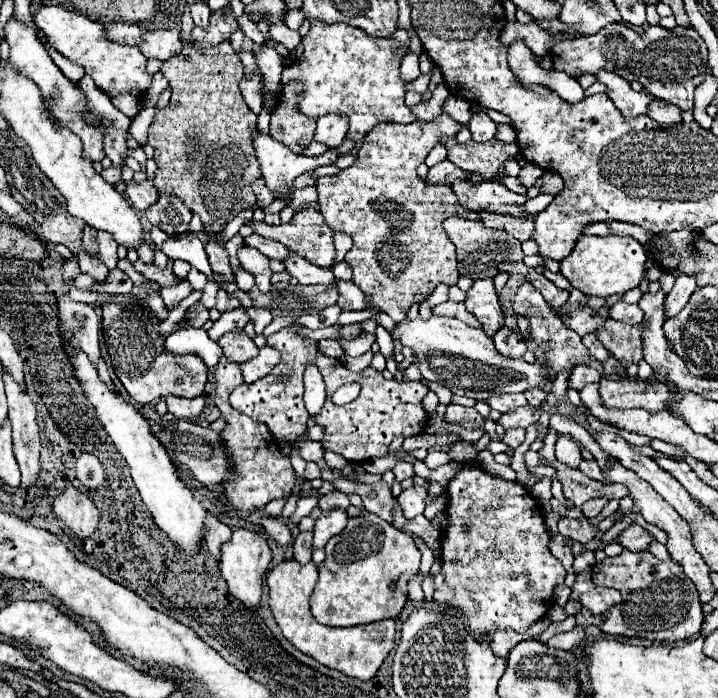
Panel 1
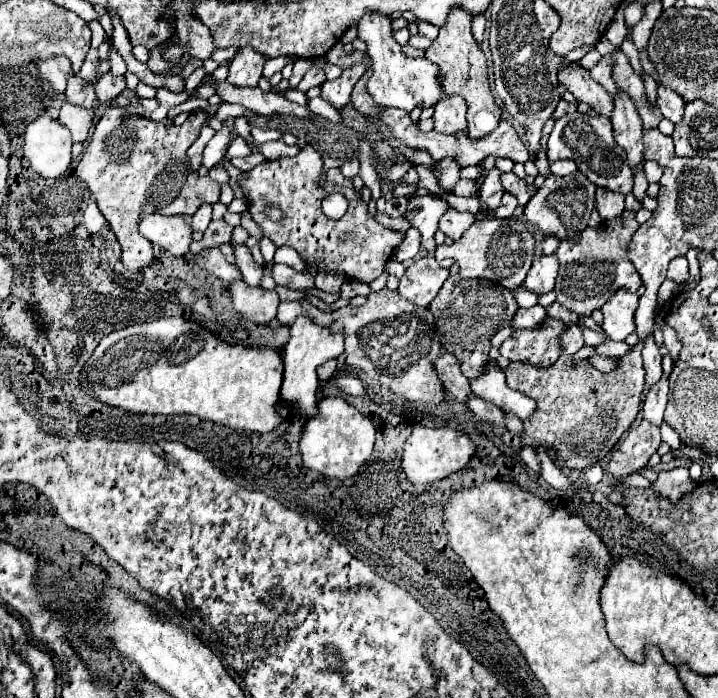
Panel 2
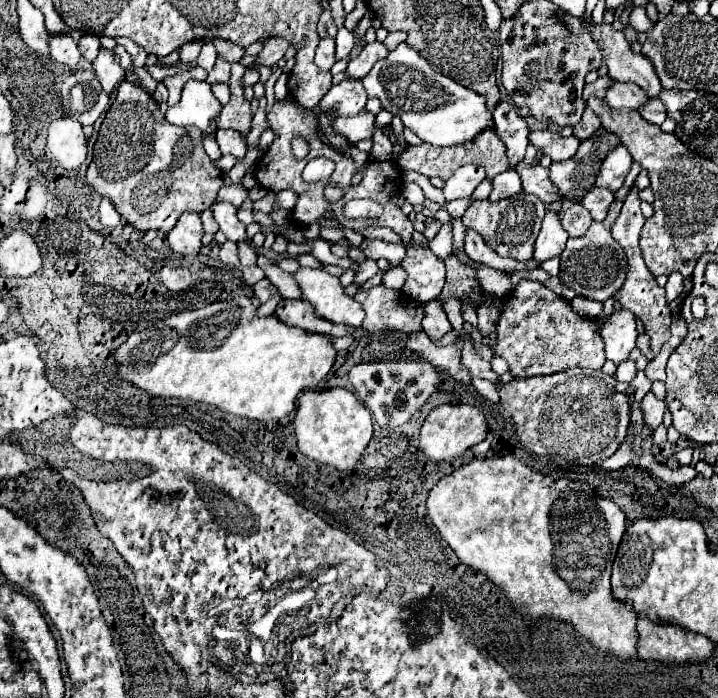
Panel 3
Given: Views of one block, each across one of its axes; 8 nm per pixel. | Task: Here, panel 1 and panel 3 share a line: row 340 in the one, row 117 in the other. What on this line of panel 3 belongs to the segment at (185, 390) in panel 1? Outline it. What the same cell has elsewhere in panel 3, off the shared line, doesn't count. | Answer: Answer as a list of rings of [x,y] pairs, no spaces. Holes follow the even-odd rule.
[[[124,80],[118,86],[116,100],[104,116],[104,122],[94,144],[94,158],[88,168],[88,184],[110,198],[114,208],[132,224],[134,228],[148,232],[152,228],[172,230],[182,212],[204,212],[216,202],[218,188],[222,186],[222,172],[210,162],[202,146],[202,130],[198,128],[178,128],[168,124],[160,116],[158,102],[138,84]]]

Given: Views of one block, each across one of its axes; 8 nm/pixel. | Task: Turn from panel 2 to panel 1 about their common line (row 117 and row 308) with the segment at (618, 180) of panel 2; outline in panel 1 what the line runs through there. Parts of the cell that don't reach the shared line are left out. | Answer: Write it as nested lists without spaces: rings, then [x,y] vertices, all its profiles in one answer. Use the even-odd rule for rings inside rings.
[[[572,290],[570,300],[562,306],[564,316],[560,316],[564,320],[564,324],[568,328],[576,330],[580,336],[594,332],[600,326],[600,322],[604,322],[608,318],[608,310],[604,310],[604,308],[592,310],[586,306],[586,300],[588,300],[586,294]]]

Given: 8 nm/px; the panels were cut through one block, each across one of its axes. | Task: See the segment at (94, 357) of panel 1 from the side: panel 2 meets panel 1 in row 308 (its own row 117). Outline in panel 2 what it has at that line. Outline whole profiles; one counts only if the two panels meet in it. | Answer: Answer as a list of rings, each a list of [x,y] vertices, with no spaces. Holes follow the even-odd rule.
[[[64,102],[58,120],[72,132],[74,142],[84,142],[94,122],[94,110],[84,110],[82,106],[72,106],[70,102]]]

